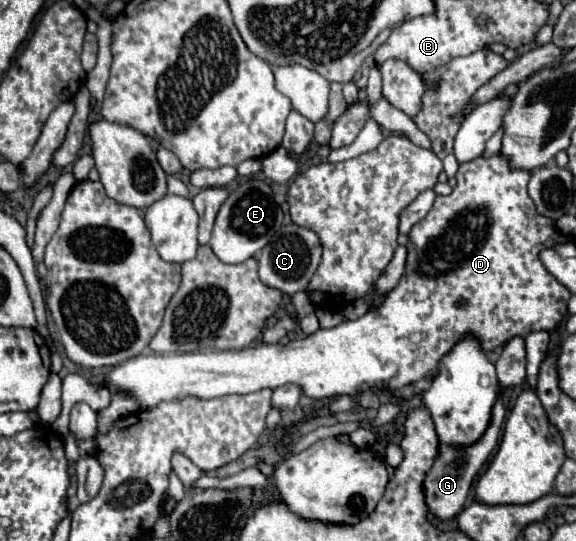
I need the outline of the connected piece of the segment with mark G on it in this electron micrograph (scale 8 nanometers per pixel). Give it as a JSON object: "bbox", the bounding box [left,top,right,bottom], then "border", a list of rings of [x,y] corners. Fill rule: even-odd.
{"bbox":[424,401,504,519],"border":[[[496,401],[494,411],[492,411],[492,423],[486,429],[486,435],[482,435],[482,439],[478,443],[474,443],[472,447],[460,447],[460,451],[456,447],[446,447],[440,445],[440,453],[438,453],[438,463],[434,463],[434,467],[430,469],[430,473],[426,475],[424,487],[426,487],[426,503],[430,507],[430,511],[440,517],[440,519],[448,519],[454,517],[462,511],[464,501],[470,493],[472,481],[478,475],[478,471],[482,469],[482,465],[486,463],[490,451],[494,449],[496,441],[498,441],[498,433],[500,433],[500,425],[504,421],[504,407],[500,401]]]}

